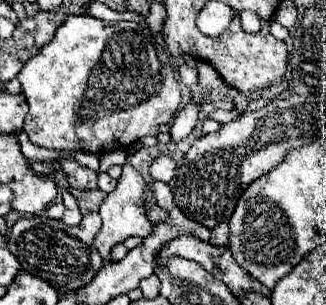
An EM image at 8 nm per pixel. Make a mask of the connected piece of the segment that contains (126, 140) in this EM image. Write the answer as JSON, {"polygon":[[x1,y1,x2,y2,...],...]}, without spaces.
{"polygon":[[70,16,62,26,58,26,52,42,42,46,42,50,22,66,22,70,18,72,18,80,22,84,22,94,28,100,28,108,30,108,22,130,28,134,32,144,52,148,52,150,86,150,92,154,124,150,144,136,158,136,158,126,168,124,180,106,180,84,176,80,176,70,170,62,168,48,154,34,150,34,150,32,144,34,144,28,136,22,104,22,94,16]]}

